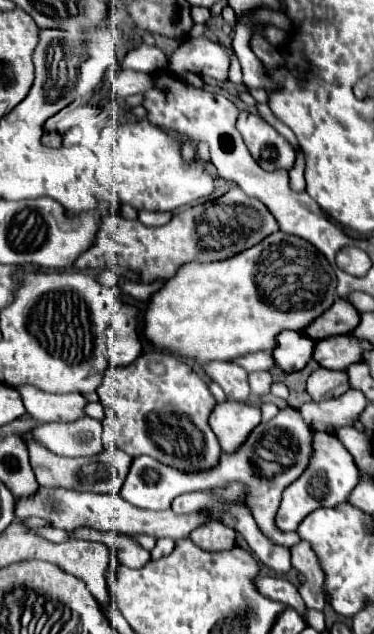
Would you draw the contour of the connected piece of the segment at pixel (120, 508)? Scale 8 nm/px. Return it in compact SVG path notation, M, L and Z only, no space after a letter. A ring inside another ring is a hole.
M40 487L36 495L16 499L16 523L24 523L28 517L40 517L50 521L58 529L74 531L80 527L90 527L96 531L114 531L114 533L146 533L160 537L172 537L182 539L188 537L192 529L198 525L210 521L204 515L192 513L192 515L176 515L174 511L146 511L132 507L128 501L124 501L120 495L108 495L108 493L88 493L88 491L70 491L70 489L54 489L54 487Z

